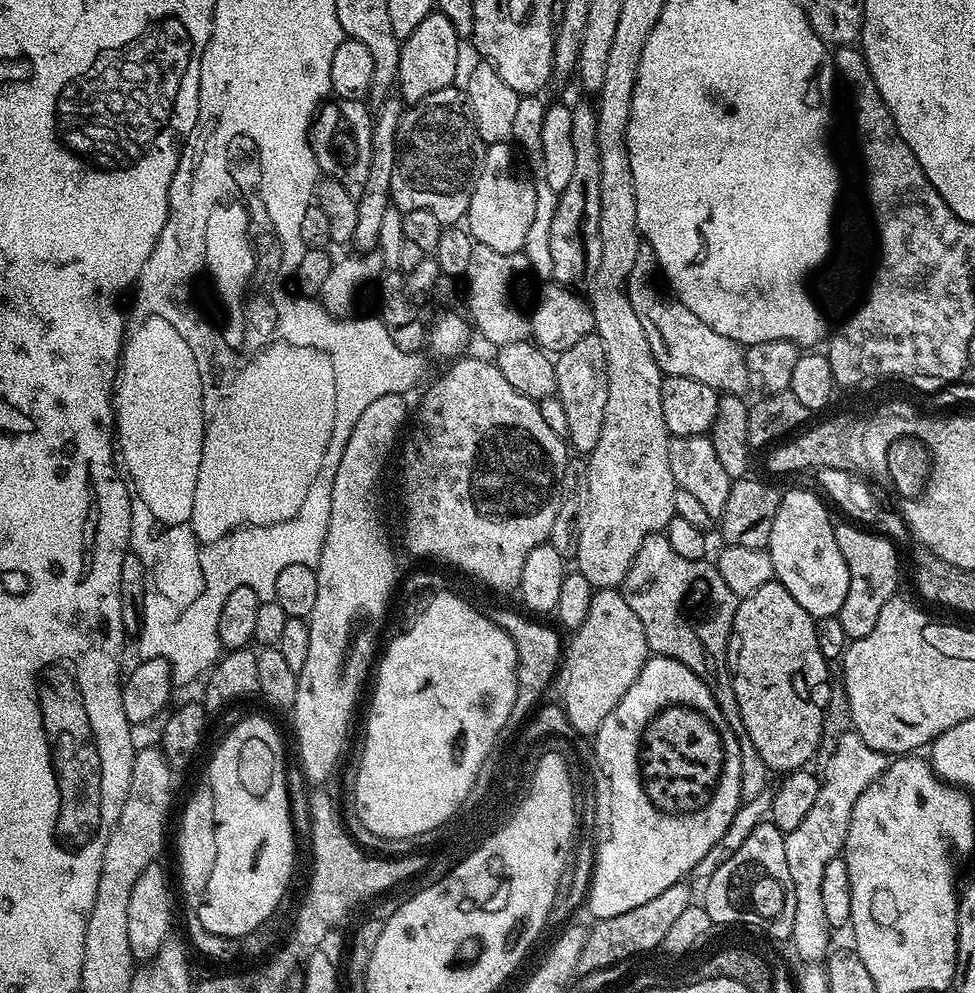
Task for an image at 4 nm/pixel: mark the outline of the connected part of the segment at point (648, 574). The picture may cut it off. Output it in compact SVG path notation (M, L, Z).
M667 535L647 536L642 546L638 546L638 554L634 554L630 562L630 570L626 570L622 591L630 610L638 614L638 622L642 622L642 630L646 630L649 653L682 662L682 666L694 670L694 674L702 678L710 694L714 694L714 702L718 702L718 710L722 710L722 718L726 718L730 730L738 738L738 750L742 758L741 801L752 800L758 794L769 791L770 770L766 762L762 762L758 750L754 750L754 742L750 742L750 738L746 735L746 726L742 726L742 714L738 710L738 698L734 698L728 641L732 638L738 598L732 593L730 586L722 582L722 574L718 574L715 563L707 559L682 558L670 547Z

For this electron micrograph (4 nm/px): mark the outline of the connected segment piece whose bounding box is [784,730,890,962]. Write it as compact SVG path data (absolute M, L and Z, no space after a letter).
M855 730L842 734L834 754L830 758L830 766L822 770L822 779L818 798L814 798L814 806L806 810L806 818L794 826L794 830L786 833L784 841L786 842L786 862L790 866L790 878L794 878L794 894L796 895L796 913L794 914L794 926L790 937L790 944L796 947L796 952L801 956L804 962L820 962L828 956L830 945L828 946L828 935L830 929L826 922L826 913L822 907L822 873L826 871L826 862L830 862L834 857L841 855L844 851L846 834L850 830L850 814L854 814L854 802L870 786L870 782L877 780L882 773L888 769L890 763L889 757L878 750L870 750L866 742Z

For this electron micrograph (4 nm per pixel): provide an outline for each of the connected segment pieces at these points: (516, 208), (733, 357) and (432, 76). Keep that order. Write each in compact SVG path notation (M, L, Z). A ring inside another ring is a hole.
M508 142L485 147L466 217L466 227L473 241L490 246L490 250L498 250L498 254L523 252L526 234L530 234L530 226L534 222L536 184L519 180L512 173L512 152L513 145Z
M646 242L641 243L634 270L630 270L628 297L634 306L634 314L638 314L638 322L642 322L642 330L646 330L646 342L650 342L654 362L658 362L664 376L694 378L694 382L706 382L706 386L727 395L745 395L748 380L750 384L750 373L744 348L718 334L718 330L710 330L710 326L706 326L698 314L690 314L690 310L686 310L686 306L682 306L682 302L666 290L660 263Z
M433 10L426 18L422 18L418 30L414 30L414 34L407 36L400 45L396 75L399 99L411 106L438 90L453 87L457 83L456 67L460 64L460 44L462 38L454 30L454 22L450 22L446 14Z

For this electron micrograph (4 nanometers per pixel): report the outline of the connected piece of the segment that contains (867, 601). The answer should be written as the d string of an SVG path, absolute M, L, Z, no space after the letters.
M837 523L835 529L838 550L842 550L842 558L846 558L846 570L850 570L850 590L846 590L846 602L842 602L839 617L842 630L846 630L849 641L853 641L866 638L866 634L874 630L882 606L886 606L886 602L897 595L896 583L900 580L900 560L896 557L895 546L886 537L867 532L867 527L844 523L846 524Z

